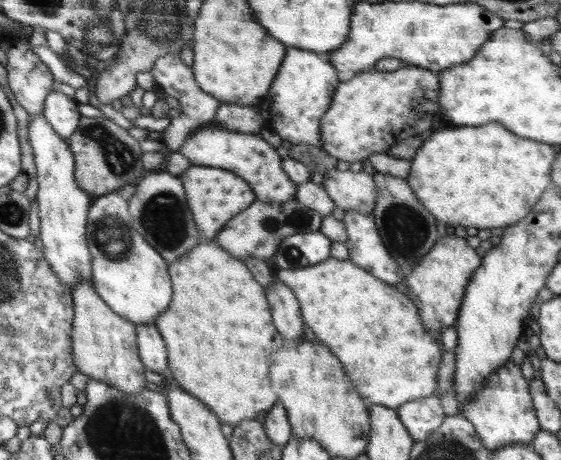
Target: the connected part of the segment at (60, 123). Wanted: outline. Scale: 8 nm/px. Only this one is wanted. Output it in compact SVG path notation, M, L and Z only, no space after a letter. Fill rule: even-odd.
M52 89L45 99L42 115L54 126L59 137L69 140L81 124L82 116L77 108L77 100Z

